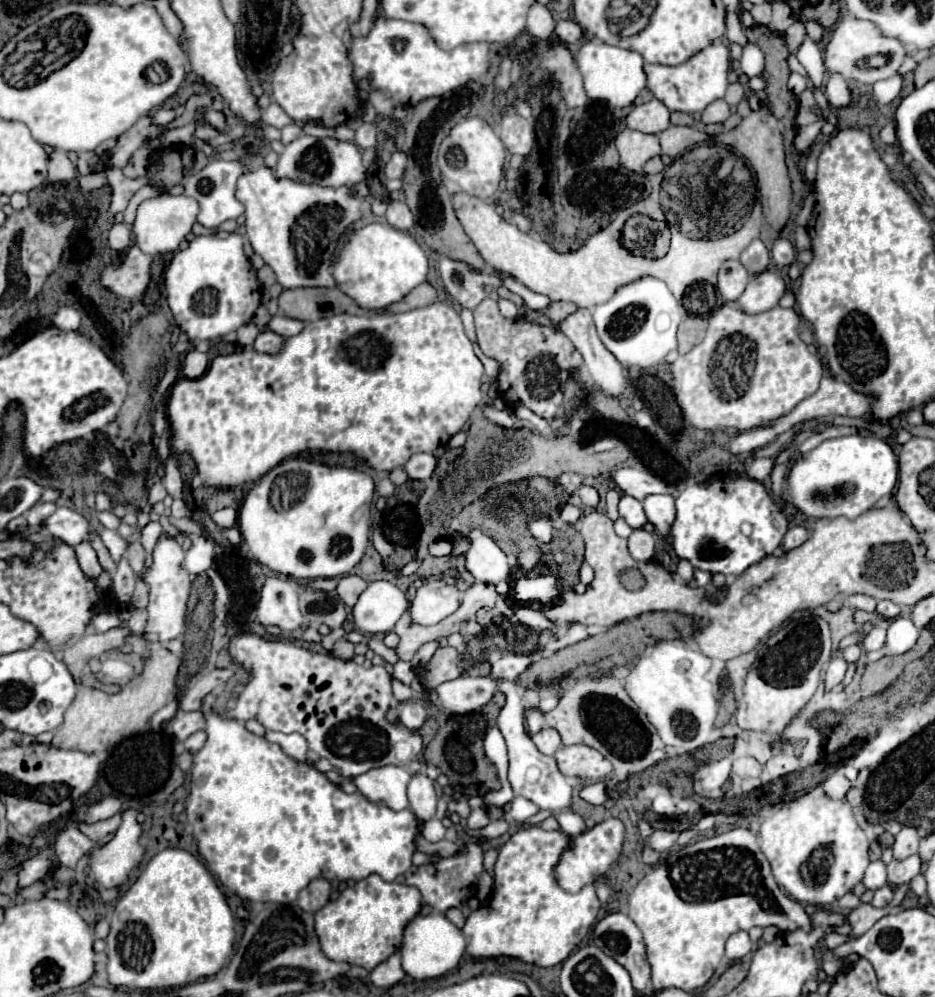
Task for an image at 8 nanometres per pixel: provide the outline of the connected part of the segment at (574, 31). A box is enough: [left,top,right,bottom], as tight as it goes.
[555,19,583,45]

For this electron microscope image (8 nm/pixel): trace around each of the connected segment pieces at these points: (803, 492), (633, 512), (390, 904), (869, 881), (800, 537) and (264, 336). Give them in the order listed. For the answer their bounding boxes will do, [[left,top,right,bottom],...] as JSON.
[[789,435,899,519],[619,495,647,529],[315,875,421,971],[863,861,887,889],[781,527,809,553],[253,331,283,355]]

